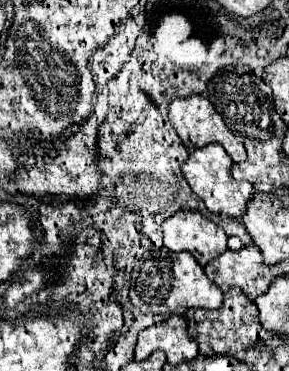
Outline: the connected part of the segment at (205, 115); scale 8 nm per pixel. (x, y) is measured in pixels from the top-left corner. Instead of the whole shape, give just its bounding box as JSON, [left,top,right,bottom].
[170,95,246,163]

